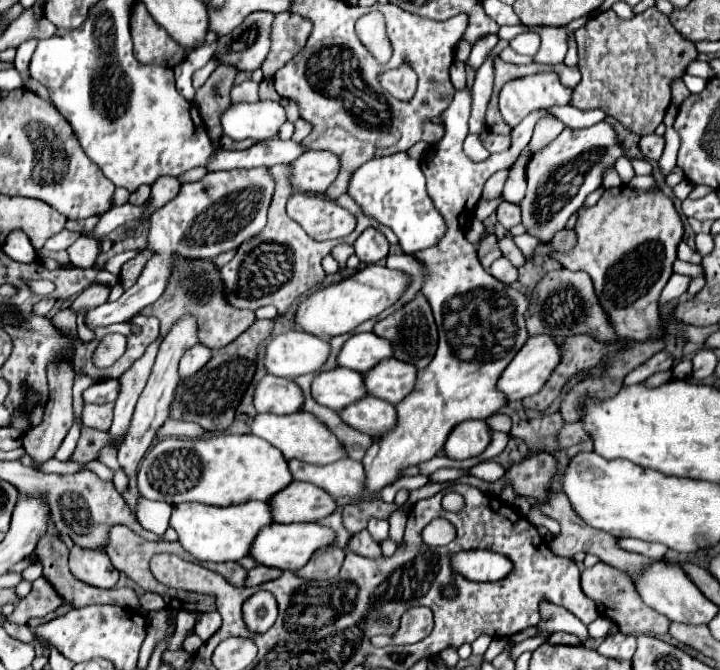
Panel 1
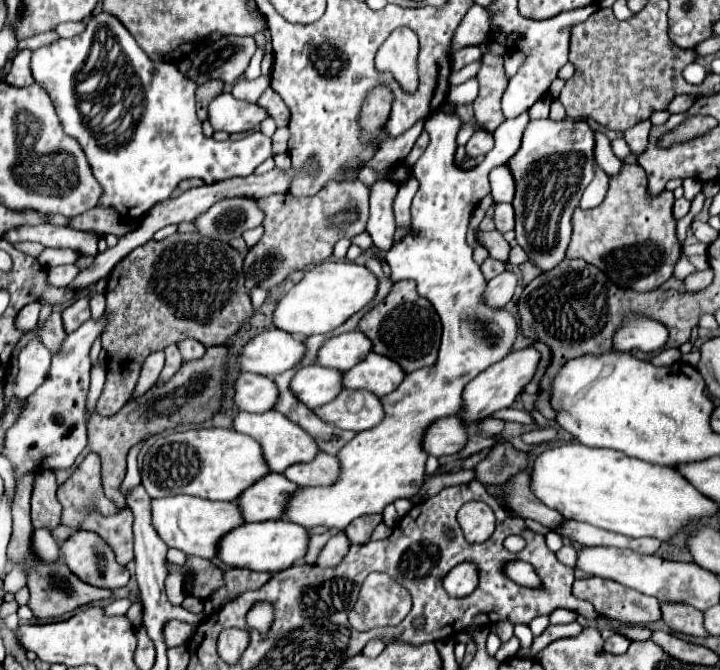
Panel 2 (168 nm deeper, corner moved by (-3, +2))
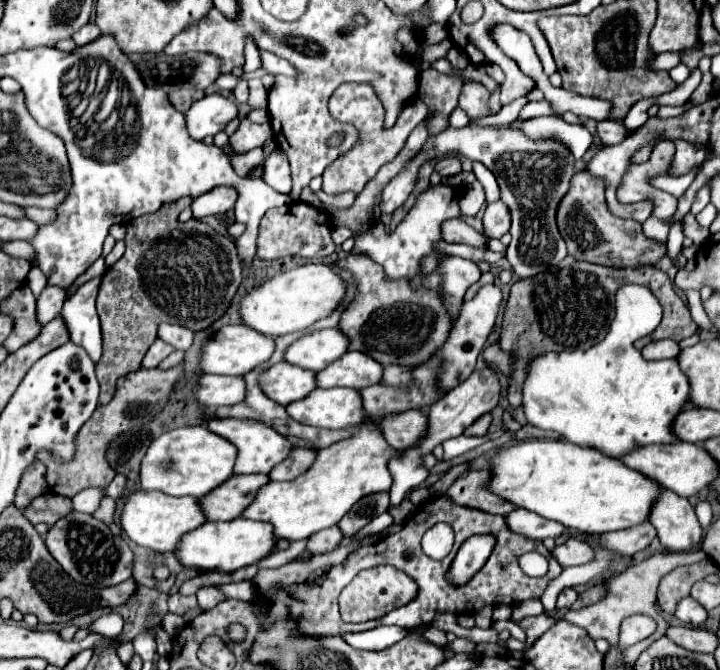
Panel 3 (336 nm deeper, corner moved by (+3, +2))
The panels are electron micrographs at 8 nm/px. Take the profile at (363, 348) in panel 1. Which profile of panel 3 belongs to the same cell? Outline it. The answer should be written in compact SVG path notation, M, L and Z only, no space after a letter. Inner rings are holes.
M338 329L310 331L288 345L284 359L290 365L320 371L348 351L348 339Z

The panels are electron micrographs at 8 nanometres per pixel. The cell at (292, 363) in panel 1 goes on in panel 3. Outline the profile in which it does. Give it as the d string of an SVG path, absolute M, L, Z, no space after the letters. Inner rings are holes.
M224 325L216 331L204 345L200 353L200 369L202 373L216 373L216 375L246 375L250 369L258 367L260 363L268 361L274 351L274 339L260 335L258 331L246 325Z

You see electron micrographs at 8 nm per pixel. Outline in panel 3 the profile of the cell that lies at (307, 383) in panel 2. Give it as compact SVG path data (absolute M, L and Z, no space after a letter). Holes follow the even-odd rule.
M284 361L262 371L258 377L258 385L268 399L280 405L298 401L316 389L312 371L300 369L296 365L288 365Z

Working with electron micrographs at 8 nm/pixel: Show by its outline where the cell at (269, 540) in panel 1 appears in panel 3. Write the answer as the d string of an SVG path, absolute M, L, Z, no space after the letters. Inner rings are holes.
M236 517L228 523L206 521L204 525L200 525L200 529L192 529L192 533L186 533L182 537L180 545L176 545L176 549L174 549L174 555L188 569L232 573L240 567L254 565L260 559L264 559L268 553L272 553L274 541L276 541L276 537L272 533L272 525L268 525L268 523L260 523L260 521L252 521L252 519L244 519L244 517Z

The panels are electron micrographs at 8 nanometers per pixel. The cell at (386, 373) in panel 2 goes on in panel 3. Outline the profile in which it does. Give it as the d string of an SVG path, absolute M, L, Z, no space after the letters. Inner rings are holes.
M346 351L344 357L336 359L332 365L316 373L316 387L364 389L380 383L380 379L382 379L382 365L378 361L372 361L372 357L360 351Z

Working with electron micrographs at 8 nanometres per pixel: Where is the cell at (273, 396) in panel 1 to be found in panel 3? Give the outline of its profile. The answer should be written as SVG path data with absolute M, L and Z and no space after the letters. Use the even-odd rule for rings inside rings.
M202 375L194 387L194 397L198 403L216 409L218 405L234 405L244 401L246 387L242 377L224 375Z

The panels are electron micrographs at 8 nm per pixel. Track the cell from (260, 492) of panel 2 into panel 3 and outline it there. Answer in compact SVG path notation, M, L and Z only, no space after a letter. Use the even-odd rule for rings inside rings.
M232 475L224 485L206 493L206 497L200 499L200 507L208 513L208 521L232 521L242 515L256 491L268 481L268 475Z

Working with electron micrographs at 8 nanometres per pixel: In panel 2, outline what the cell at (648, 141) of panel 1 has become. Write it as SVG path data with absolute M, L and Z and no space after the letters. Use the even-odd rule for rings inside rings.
M642 121L640 125L634 125L624 131L624 139L630 145L632 153L636 153L636 155L644 153L646 145L648 145L648 137L650 137L650 127L652 127L650 121Z

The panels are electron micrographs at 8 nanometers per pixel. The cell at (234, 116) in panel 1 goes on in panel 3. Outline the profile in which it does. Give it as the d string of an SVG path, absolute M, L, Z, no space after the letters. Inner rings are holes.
M206 95L200 101L196 101L186 113L186 129L192 139L202 141L208 135L220 133L230 119L234 119L238 113L236 103L222 95Z

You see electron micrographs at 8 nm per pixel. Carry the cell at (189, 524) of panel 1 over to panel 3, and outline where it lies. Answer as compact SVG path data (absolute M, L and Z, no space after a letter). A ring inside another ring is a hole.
M134 491L126 497L122 513L120 513L120 527L124 533L140 547L152 549L152 551L174 551L180 537L196 527L200 527L206 521L204 513L200 511L200 505L194 497L172 497L164 495L160 491Z

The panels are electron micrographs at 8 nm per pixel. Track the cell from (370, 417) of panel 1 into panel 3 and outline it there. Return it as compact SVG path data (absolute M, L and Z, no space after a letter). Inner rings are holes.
M314 389L302 401L286 405L286 413L304 425L324 429L358 427L364 419L356 389Z

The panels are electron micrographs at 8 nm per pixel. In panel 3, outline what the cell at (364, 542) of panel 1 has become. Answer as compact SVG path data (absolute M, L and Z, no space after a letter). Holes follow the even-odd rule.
M388 491L384 493L372 493L368 497L362 497L362 501L358 501L338 523L338 527L342 529L344 537L352 537L354 533L358 533L364 525L368 525L374 517L382 515L390 505L390 495Z

